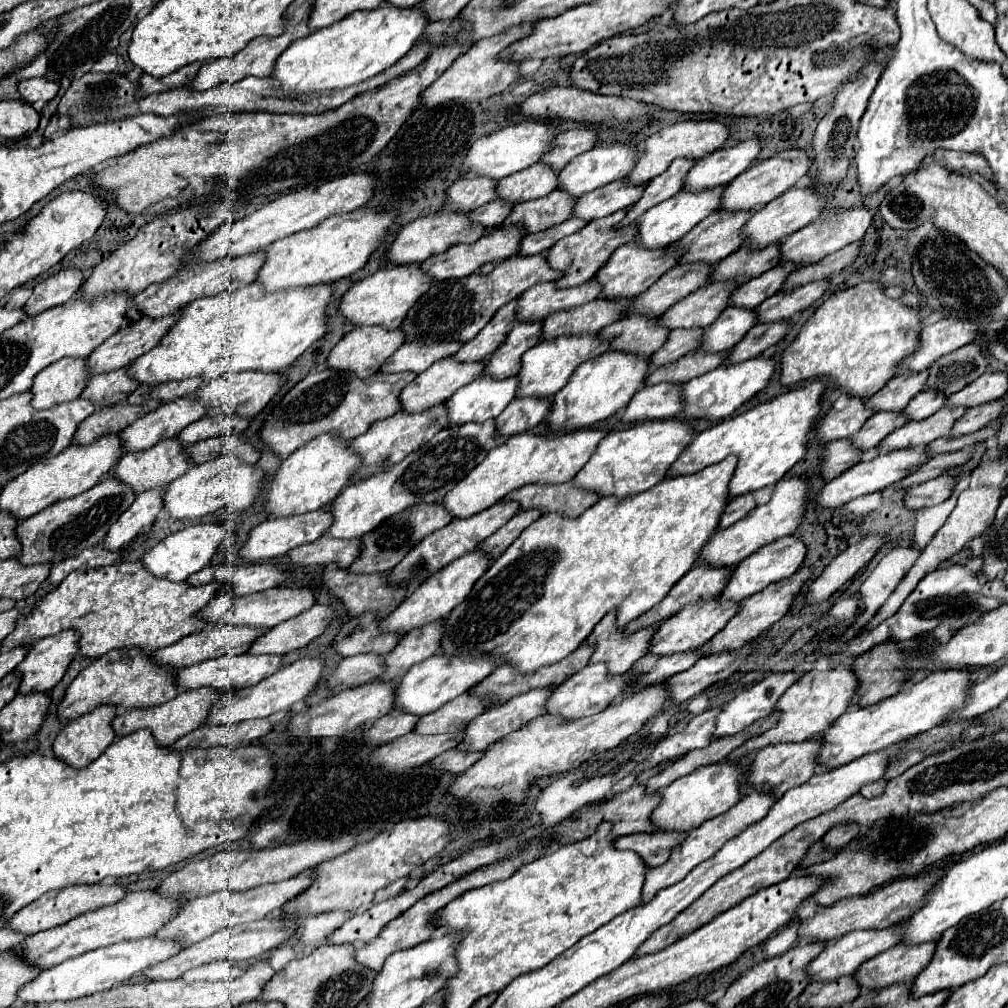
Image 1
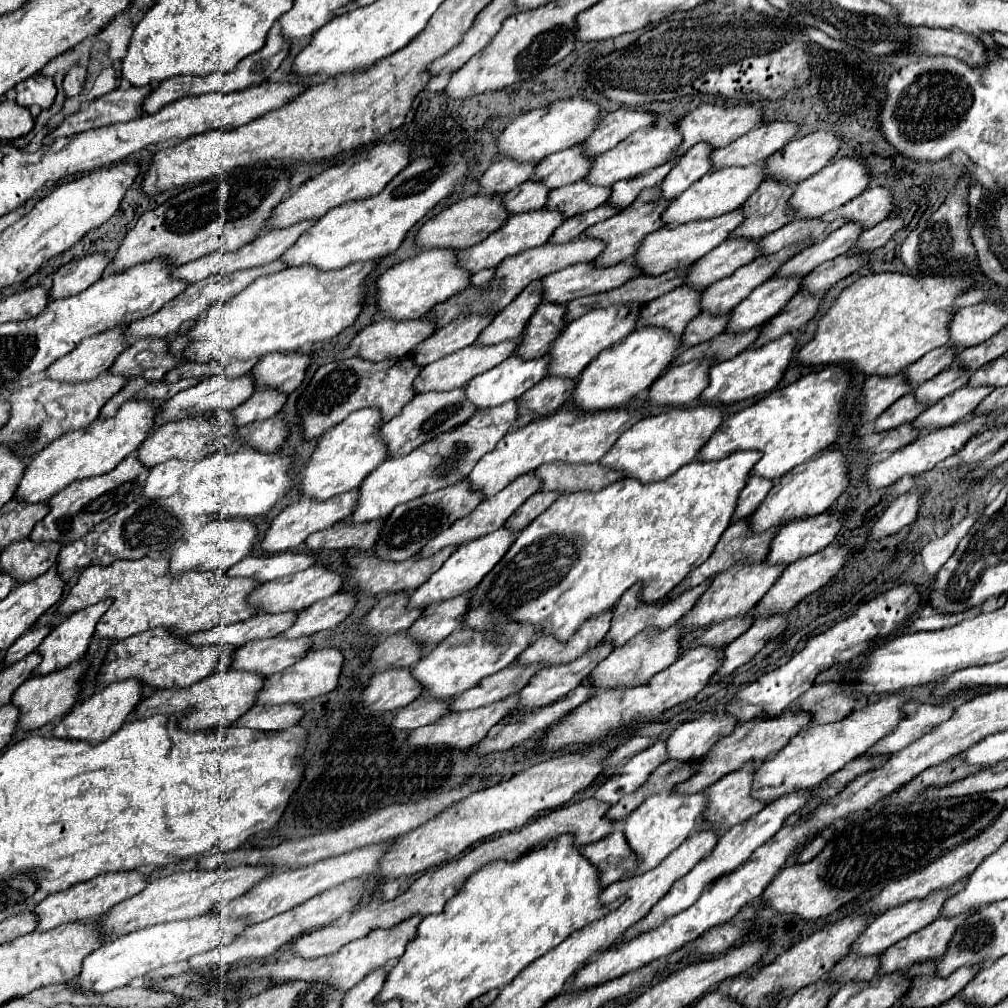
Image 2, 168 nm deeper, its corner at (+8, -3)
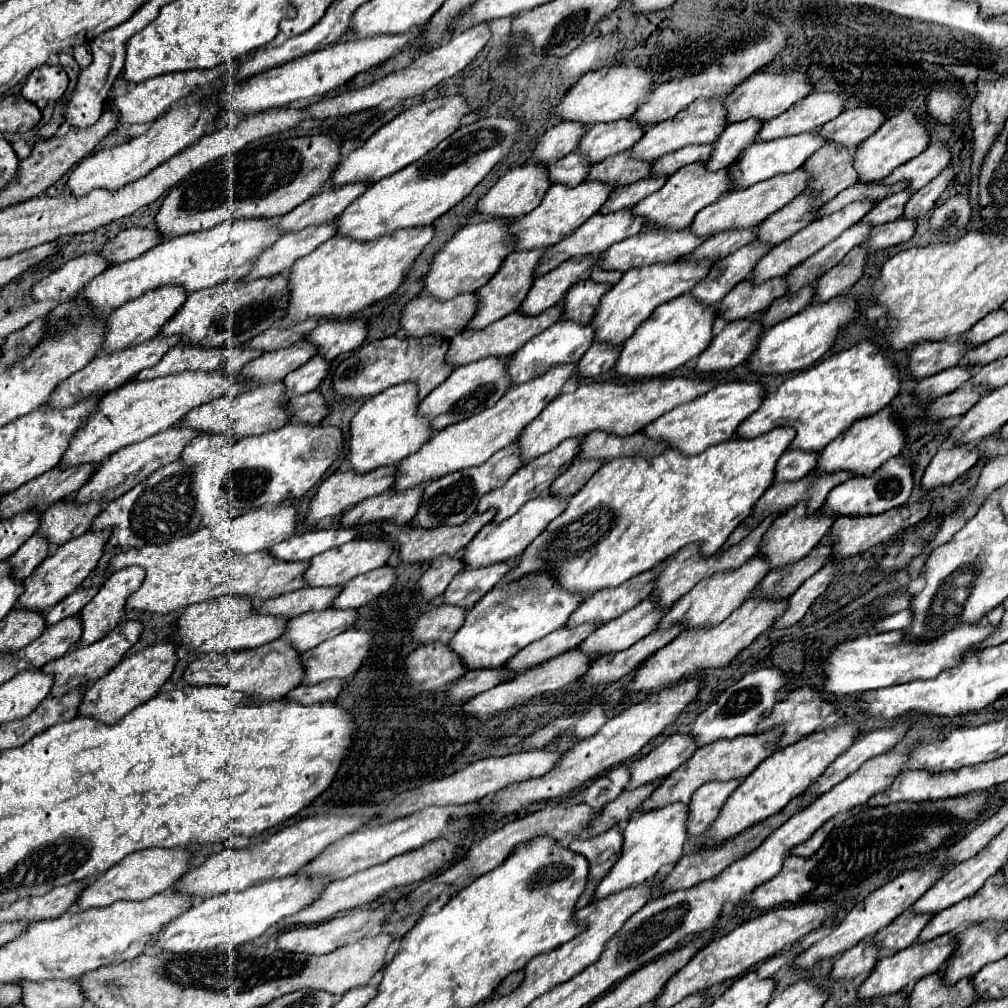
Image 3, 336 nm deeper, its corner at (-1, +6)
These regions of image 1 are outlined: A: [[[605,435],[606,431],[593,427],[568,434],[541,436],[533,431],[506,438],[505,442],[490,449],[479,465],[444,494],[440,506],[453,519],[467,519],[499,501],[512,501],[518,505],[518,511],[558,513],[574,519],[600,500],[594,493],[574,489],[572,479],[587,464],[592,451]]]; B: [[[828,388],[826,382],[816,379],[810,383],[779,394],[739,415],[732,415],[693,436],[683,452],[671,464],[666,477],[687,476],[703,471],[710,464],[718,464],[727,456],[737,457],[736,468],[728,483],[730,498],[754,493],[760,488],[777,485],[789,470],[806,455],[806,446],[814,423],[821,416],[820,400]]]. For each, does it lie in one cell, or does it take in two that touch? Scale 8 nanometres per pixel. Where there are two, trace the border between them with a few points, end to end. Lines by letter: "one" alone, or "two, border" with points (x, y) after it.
A: two, border (571, 481), (565, 481), (561, 484), (523, 485), (508, 492), (502, 500)
B: one

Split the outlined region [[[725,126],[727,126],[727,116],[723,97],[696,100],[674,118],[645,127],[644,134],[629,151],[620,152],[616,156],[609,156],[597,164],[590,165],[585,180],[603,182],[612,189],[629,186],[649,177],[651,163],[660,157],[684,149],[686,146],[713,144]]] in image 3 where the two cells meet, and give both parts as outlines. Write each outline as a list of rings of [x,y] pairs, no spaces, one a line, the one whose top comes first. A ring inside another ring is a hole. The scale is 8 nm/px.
[[[723,97],[699,99],[695,103],[690,103],[674,118],[645,127],[644,134],[629,151],[631,157],[635,159],[653,162],[666,154],[684,149],[686,146],[713,144],[725,126],[727,126],[727,116]]]
[[[620,152],[609,156],[597,164],[590,165],[585,180],[608,184],[612,189],[629,186],[638,180],[649,177],[652,162],[631,157],[631,152]]]

